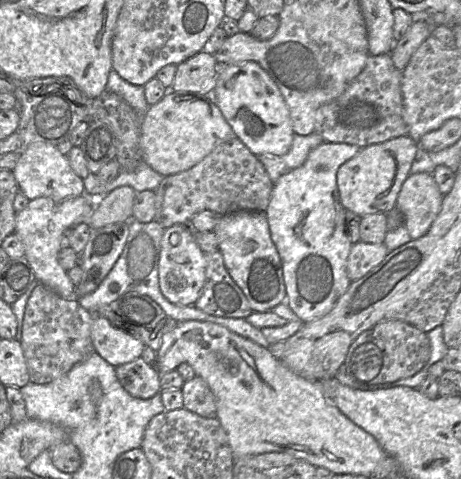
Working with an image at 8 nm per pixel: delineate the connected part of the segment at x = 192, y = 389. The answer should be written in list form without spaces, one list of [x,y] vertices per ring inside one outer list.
[[[199,376],[184,381],[182,388],[183,408],[202,416],[217,418],[216,399],[207,383]]]

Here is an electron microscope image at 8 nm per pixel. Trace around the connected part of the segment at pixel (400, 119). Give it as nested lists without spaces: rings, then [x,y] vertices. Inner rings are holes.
[[[390,53],[369,55],[364,69],[336,99],[316,112],[315,132],[329,143],[347,143],[360,148],[392,138],[407,136],[401,91],[402,71],[394,66]]]

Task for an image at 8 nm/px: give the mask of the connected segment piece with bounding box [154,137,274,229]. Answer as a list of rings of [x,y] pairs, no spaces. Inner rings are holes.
[[[234,137],[218,144],[206,157],[192,168],[166,176],[155,189],[155,218],[164,229],[173,225],[189,225],[191,218],[203,211],[210,210],[219,216],[236,211],[265,212],[269,204],[274,183],[257,156],[252,154],[243,143]]]

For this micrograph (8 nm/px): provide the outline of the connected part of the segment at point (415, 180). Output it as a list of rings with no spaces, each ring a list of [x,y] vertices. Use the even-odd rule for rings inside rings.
[[[432,173],[409,174],[402,184],[396,208],[404,216],[404,227],[412,239],[424,236],[442,208],[443,194]]]

